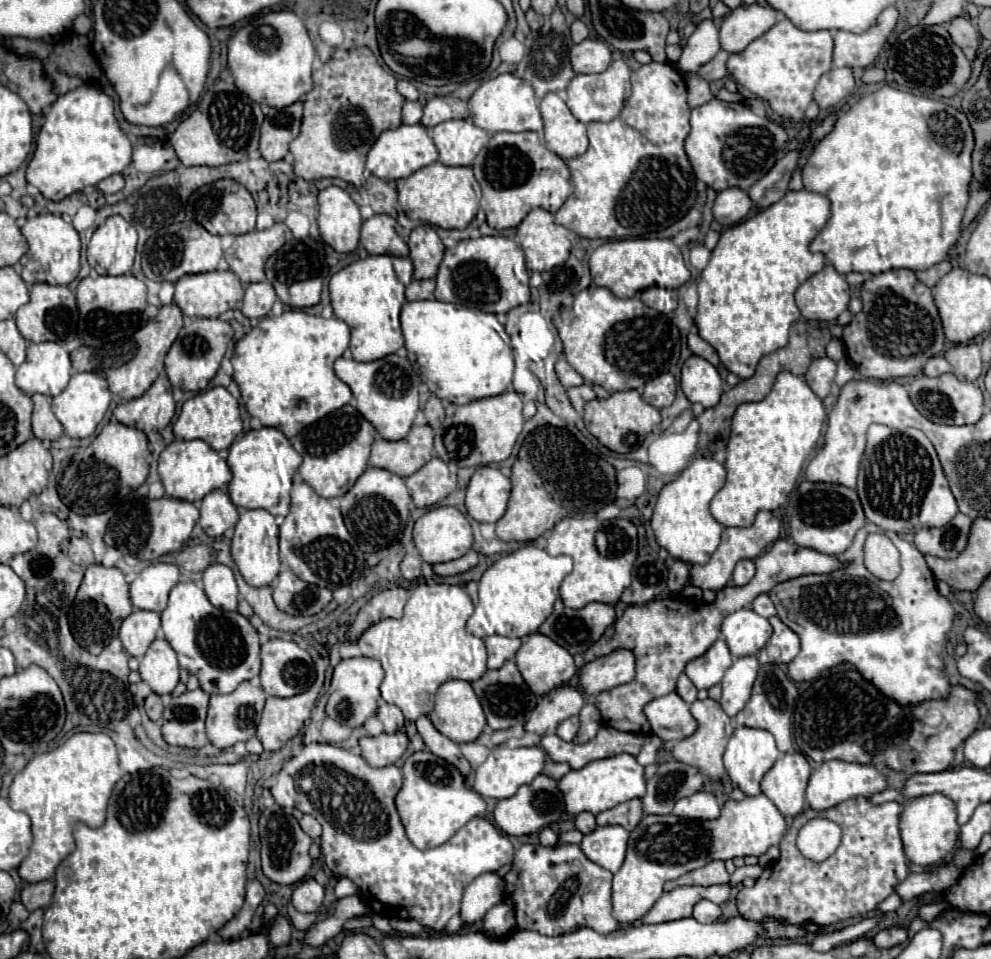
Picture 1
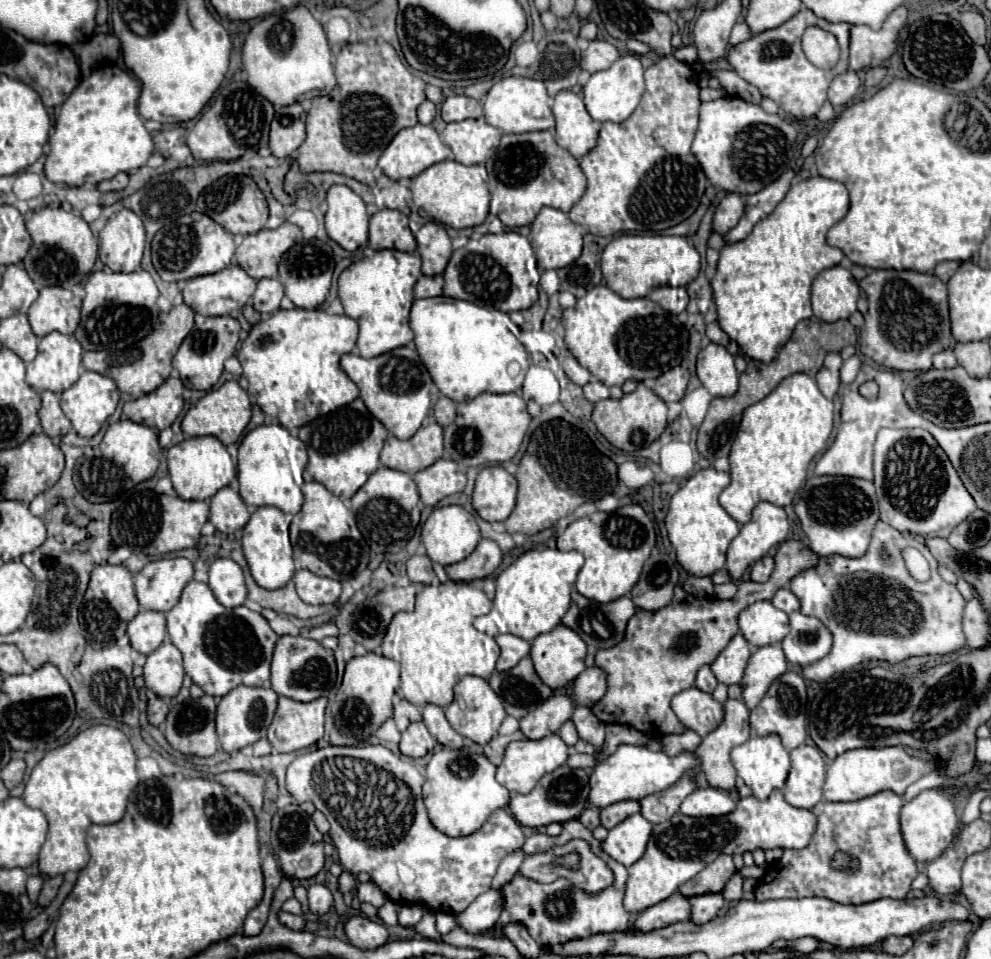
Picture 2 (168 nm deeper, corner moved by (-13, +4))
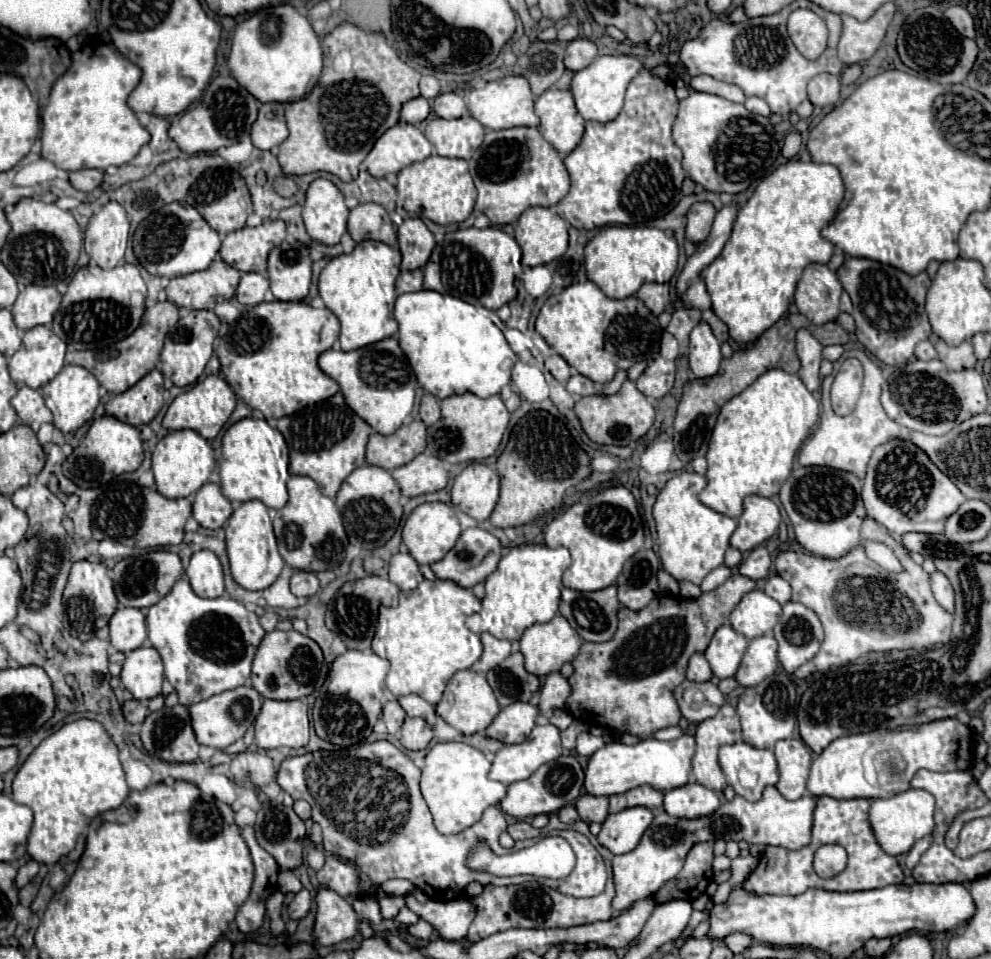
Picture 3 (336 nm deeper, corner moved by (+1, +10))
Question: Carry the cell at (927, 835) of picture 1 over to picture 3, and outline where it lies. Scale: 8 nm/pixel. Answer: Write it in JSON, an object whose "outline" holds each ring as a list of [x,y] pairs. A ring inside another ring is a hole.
{"outline":[[[906,790],[892,798],[878,798],[870,804],[870,828],[882,846],[882,850],[890,856],[906,854],[920,838],[932,834],[934,830],[934,796],[926,790]]]}

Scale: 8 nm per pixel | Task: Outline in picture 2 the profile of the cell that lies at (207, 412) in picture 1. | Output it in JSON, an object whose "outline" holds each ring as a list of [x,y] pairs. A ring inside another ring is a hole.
{"outline":[[[236,380],[222,384],[218,390],[210,390],[204,394],[184,416],[182,432],[186,436],[216,436],[222,444],[234,444],[240,440],[244,428],[250,422],[250,398],[244,388]]]}

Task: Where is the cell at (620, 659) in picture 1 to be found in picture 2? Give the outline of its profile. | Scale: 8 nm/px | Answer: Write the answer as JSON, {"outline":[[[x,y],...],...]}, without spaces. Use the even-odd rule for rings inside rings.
{"outline":[[[590,666],[574,682],[574,700],[580,706],[592,708],[606,694],[606,688],[606,672],[598,666]]]}

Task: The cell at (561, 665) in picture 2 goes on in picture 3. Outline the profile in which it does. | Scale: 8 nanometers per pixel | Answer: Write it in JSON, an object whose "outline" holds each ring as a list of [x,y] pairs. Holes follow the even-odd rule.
{"outline":[[[554,616],[550,622],[534,624],[520,640],[520,652],[526,658],[526,670],[536,676],[558,672],[562,664],[572,662],[582,646],[580,634],[564,616]]]}

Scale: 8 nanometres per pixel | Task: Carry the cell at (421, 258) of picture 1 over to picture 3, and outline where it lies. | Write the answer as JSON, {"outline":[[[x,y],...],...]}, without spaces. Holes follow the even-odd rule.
{"outline":[[[406,218],[402,222],[398,228],[398,244],[402,252],[402,270],[422,268],[428,262],[432,248],[436,246],[434,234],[420,218]]]}

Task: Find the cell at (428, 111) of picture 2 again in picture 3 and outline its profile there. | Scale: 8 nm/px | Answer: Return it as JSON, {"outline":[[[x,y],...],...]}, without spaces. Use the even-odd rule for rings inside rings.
{"outline":[[[422,96],[410,100],[402,106],[402,120],[410,122],[410,124],[420,124],[422,120],[428,118],[428,114],[430,114],[430,104]]]}

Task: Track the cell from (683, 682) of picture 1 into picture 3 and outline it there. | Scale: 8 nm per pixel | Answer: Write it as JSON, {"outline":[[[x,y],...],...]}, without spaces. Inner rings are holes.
{"outline":[[[694,654],[690,658],[690,664],[688,664],[688,672],[686,672],[686,678],[688,680],[694,680],[694,682],[706,682],[712,678],[712,670],[710,670],[710,664],[708,660],[704,658],[704,654]]]}

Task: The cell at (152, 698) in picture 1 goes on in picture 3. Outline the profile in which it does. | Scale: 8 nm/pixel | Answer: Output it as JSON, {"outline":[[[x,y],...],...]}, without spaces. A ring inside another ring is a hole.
{"outline":[[[128,700],[122,706],[122,714],[128,724],[140,724],[146,718],[146,712],[148,712],[148,708],[142,706],[138,700]]]}

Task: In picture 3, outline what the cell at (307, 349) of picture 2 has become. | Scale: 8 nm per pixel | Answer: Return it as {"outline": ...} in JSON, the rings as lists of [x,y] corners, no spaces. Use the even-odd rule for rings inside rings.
{"outline":[[[298,300],[262,302],[248,308],[232,324],[228,324],[226,334],[222,334],[218,340],[216,356],[222,364],[226,382],[230,384],[230,388],[238,398],[242,398],[250,408],[260,410],[264,418],[282,418],[298,412],[308,404],[322,402],[340,390],[340,386],[318,368],[318,356],[332,348],[332,344],[338,340],[338,334],[340,334],[340,322],[328,308],[316,310]]]}

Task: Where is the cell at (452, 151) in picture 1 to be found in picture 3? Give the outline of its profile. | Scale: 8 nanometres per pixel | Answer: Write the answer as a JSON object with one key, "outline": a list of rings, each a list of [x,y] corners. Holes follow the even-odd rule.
{"outline":[[[468,114],[452,120],[434,118],[428,122],[424,134],[432,146],[436,146],[438,156],[470,160],[474,150],[478,150],[482,144],[484,128],[478,120],[474,120],[472,114]]]}

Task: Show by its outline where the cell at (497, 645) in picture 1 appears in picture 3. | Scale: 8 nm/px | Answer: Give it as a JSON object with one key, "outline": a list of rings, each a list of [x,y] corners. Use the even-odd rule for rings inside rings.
{"outline":[[[482,634],[480,636],[482,646],[484,646],[484,654],[480,656],[480,660],[472,666],[476,672],[486,674],[488,670],[492,670],[494,666],[498,666],[502,660],[506,660],[510,656],[510,642],[508,640],[498,640],[492,634]]]}

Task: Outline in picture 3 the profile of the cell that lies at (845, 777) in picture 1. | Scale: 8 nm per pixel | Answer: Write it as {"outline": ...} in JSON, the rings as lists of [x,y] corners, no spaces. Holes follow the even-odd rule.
{"outline":[[[956,718],[932,720],[916,727],[900,730],[870,730],[836,738],[818,754],[810,768],[808,790],[812,796],[830,798],[890,798],[910,788],[910,780],[922,768],[930,772],[968,770],[972,764],[970,726]],[[962,748],[962,756],[960,756]],[[882,762],[882,764],[880,764]]]}

